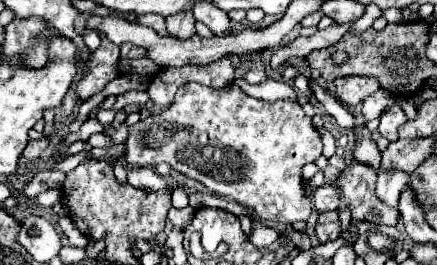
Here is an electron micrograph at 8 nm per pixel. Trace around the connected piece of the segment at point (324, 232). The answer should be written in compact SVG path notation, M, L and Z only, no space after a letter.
M336 211L336 223L328 217L320 217L318 223L316 223L316 237L320 243L326 243L326 241L334 241L342 235L342 225L338 221L338 211Z

